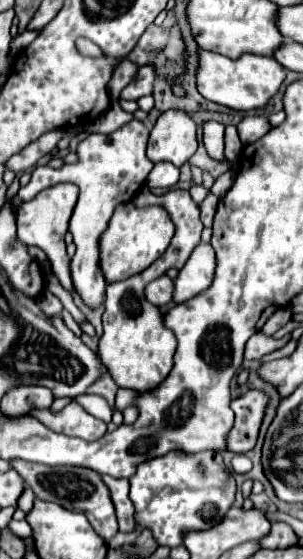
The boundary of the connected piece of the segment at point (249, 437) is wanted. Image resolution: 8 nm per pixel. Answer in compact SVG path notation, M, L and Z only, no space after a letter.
M257 388L247 390L231 402L231 410L235 412L235 426L227 438L227 448L231 452L245 454L255 448L267 404L269 396Z

